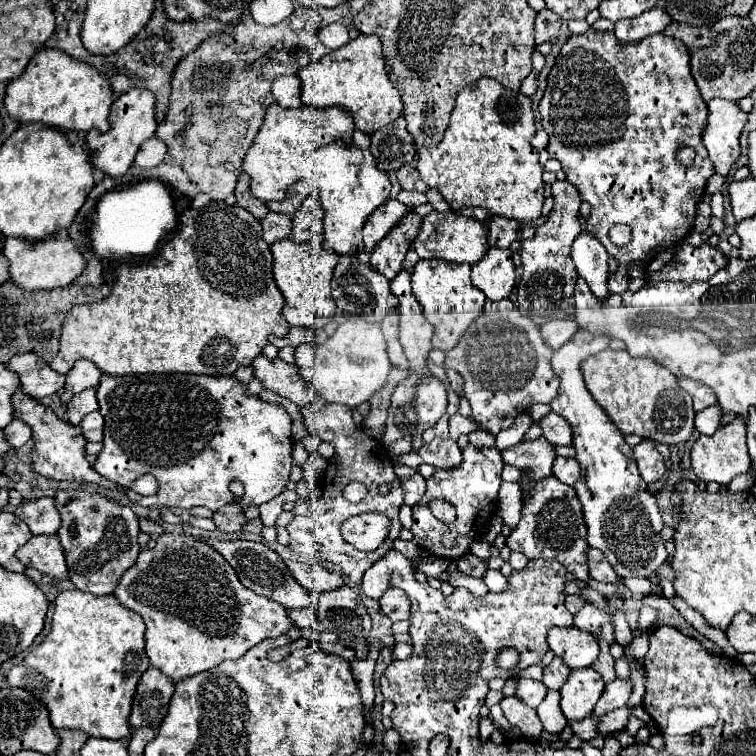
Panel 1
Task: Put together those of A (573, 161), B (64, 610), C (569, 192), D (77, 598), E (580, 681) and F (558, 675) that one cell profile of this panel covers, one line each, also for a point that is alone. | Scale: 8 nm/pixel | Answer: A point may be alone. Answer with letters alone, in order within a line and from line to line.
A
B D
C
E
F

